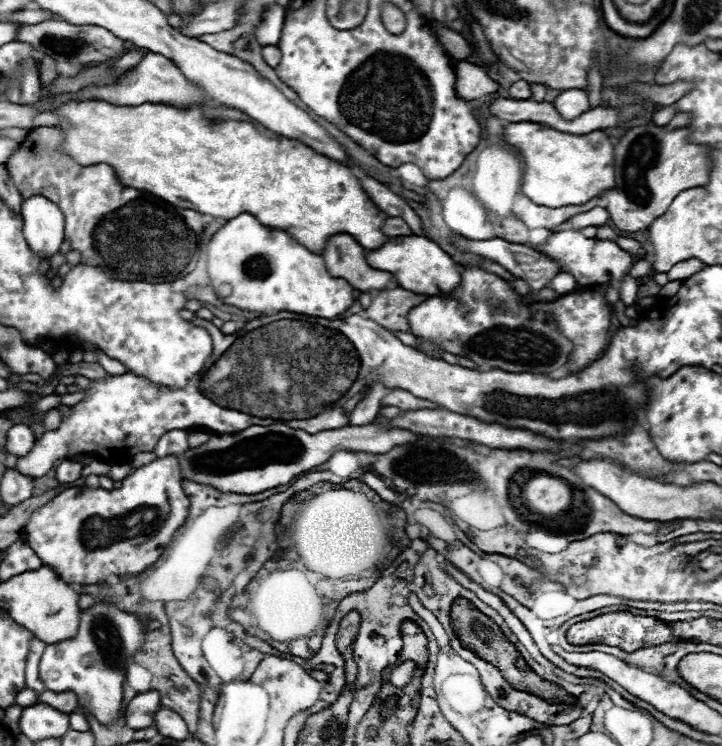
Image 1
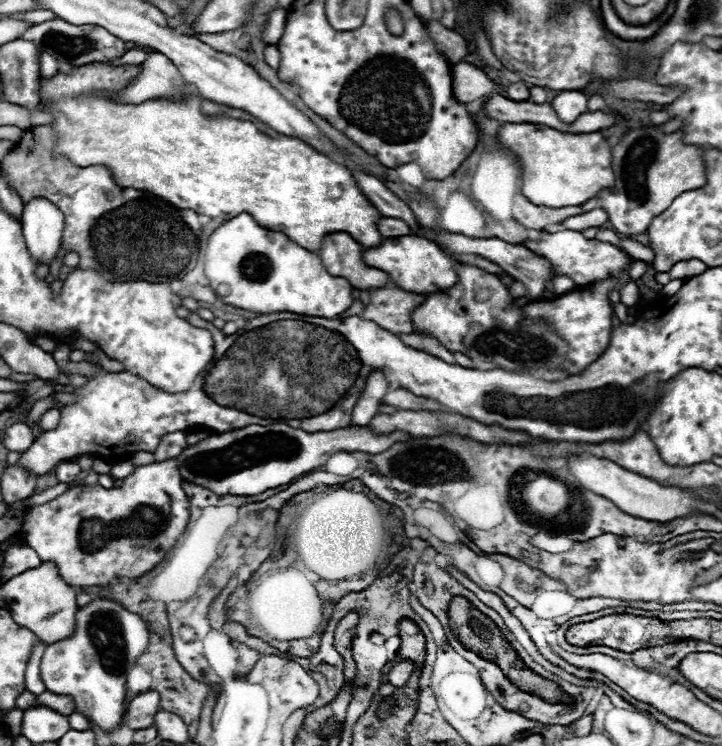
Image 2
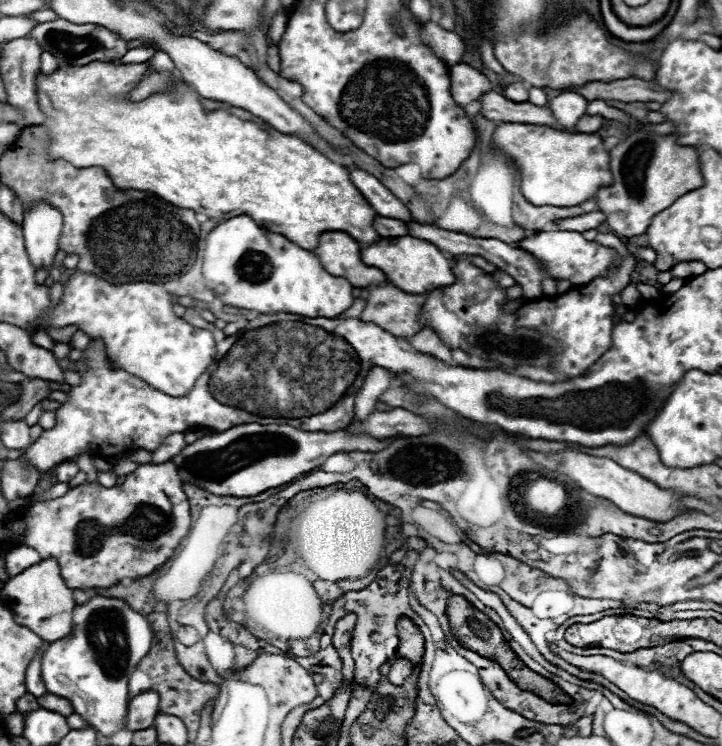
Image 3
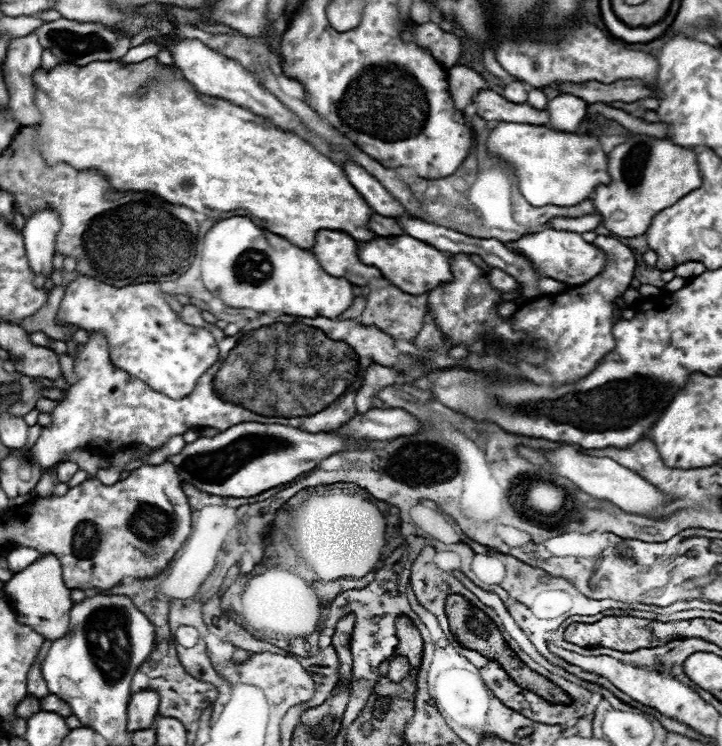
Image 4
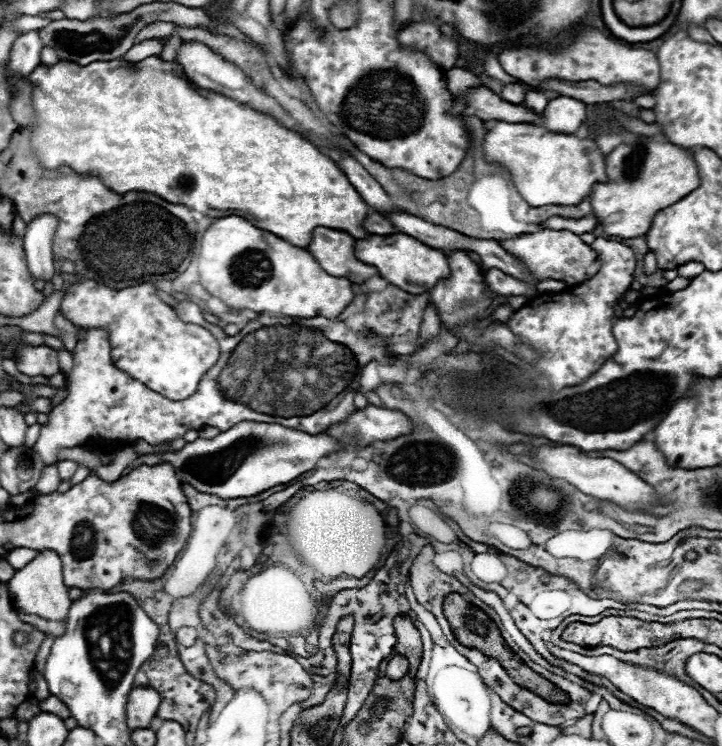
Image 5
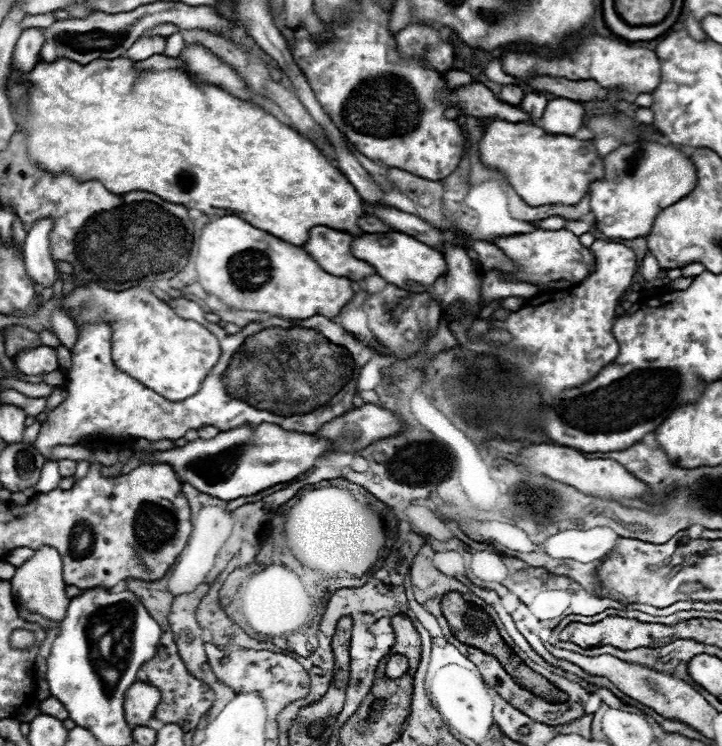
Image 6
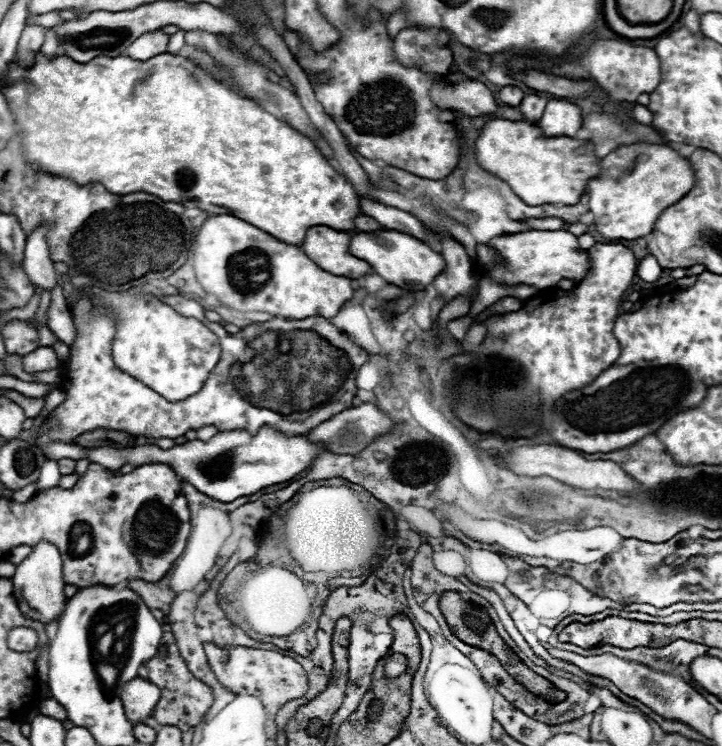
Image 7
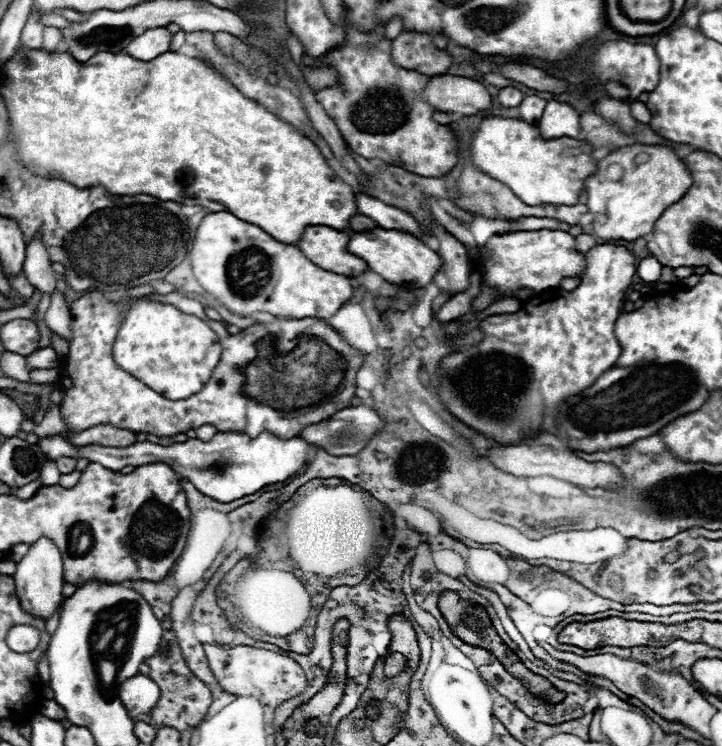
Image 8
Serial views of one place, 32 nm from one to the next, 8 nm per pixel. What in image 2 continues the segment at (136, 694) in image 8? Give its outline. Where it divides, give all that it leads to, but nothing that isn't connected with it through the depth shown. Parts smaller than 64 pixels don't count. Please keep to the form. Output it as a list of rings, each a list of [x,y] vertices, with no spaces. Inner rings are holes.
[[[156,690],[134,696],[126,706],[124,724],[132,730],[142,730],[154,724],[154,714],[160,710],[160,694]]]

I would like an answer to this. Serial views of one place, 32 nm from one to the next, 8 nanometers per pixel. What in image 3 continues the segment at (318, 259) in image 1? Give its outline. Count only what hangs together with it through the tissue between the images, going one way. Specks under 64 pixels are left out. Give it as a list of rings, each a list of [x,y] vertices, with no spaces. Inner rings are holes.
[[[240,214],[230,220],[224,220],[206,236],[202,274],[204,274],[206,286],[210,290],[216,290],[220,286],[220,294],[216,294],[216,296],[224,304],[234,306],[234,308],[254,310],[260,314],[288,312],[288,314],[300,314],[300,316],[308,316],[308,318],[316,318],[316,316],[336,318],[338,314],[348,310],[354,300],[352,284],[344,278],[336,278],[336,276],[328,274],[314,252],[300,248],[298,244],[290,242],[282,234],[260,228],[248,214]]]

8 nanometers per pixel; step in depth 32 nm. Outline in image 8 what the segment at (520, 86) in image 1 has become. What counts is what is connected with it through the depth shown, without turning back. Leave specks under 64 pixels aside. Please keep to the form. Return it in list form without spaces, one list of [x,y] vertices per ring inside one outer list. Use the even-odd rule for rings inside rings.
[[[506,86],[506,88],[502,88],[502,90],[498,92],[498,100],[500,100],[500,104],[502,104],[504,108],[514,108],[514,106],[518,106],[518,104],[522,102],[522,98],[524,98],[524,94],[522,94],[518,88],[512,88],[512,86]]]

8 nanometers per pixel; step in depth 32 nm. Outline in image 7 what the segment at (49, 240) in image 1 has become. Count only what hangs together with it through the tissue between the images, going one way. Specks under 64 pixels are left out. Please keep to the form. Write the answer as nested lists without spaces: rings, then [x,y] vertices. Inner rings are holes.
[[[42,222],[28,236],[26,246],[24,246],[24,262],[22,264],[34,286],[52,290],[56,286],[56,270],[54,270],[54,262],[50,258],[48,242],[46,242],[46,230],[48,230],[48,224]]]

